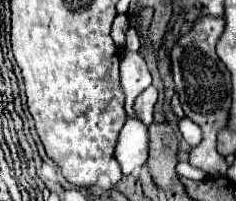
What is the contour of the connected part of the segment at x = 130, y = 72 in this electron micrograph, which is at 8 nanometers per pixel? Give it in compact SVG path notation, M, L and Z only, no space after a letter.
M130 50L122 52L120 78L122 78L122 88L126 94L126 114L136 120L134 100L142 90L146 90L152 84L152 74L148 72L148 66L138 52L130 52Z

